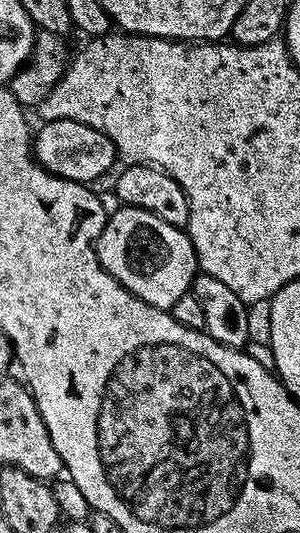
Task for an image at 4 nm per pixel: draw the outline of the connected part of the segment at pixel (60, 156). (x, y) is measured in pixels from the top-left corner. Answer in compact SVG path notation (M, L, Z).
M55 120L44 123L40 128L33 138L33 155L37 164L49 174L91 184L117 162L117 150L110 138L90 125L75 120Z

